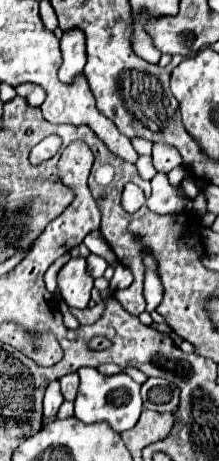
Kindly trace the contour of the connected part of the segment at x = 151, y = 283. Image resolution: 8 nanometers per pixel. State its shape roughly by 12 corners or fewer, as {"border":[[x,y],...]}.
{"border":[[148,252],[144,300],[151,313],[162,302],[162,282]]}

